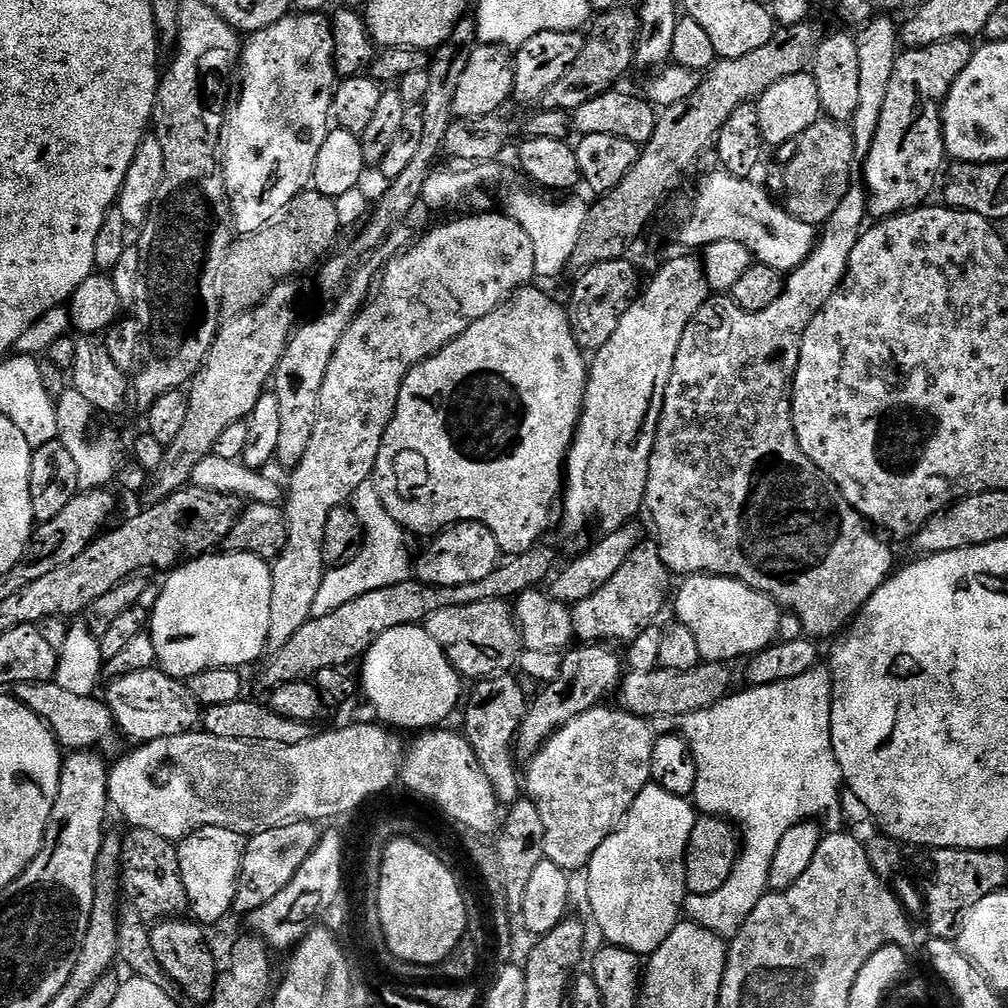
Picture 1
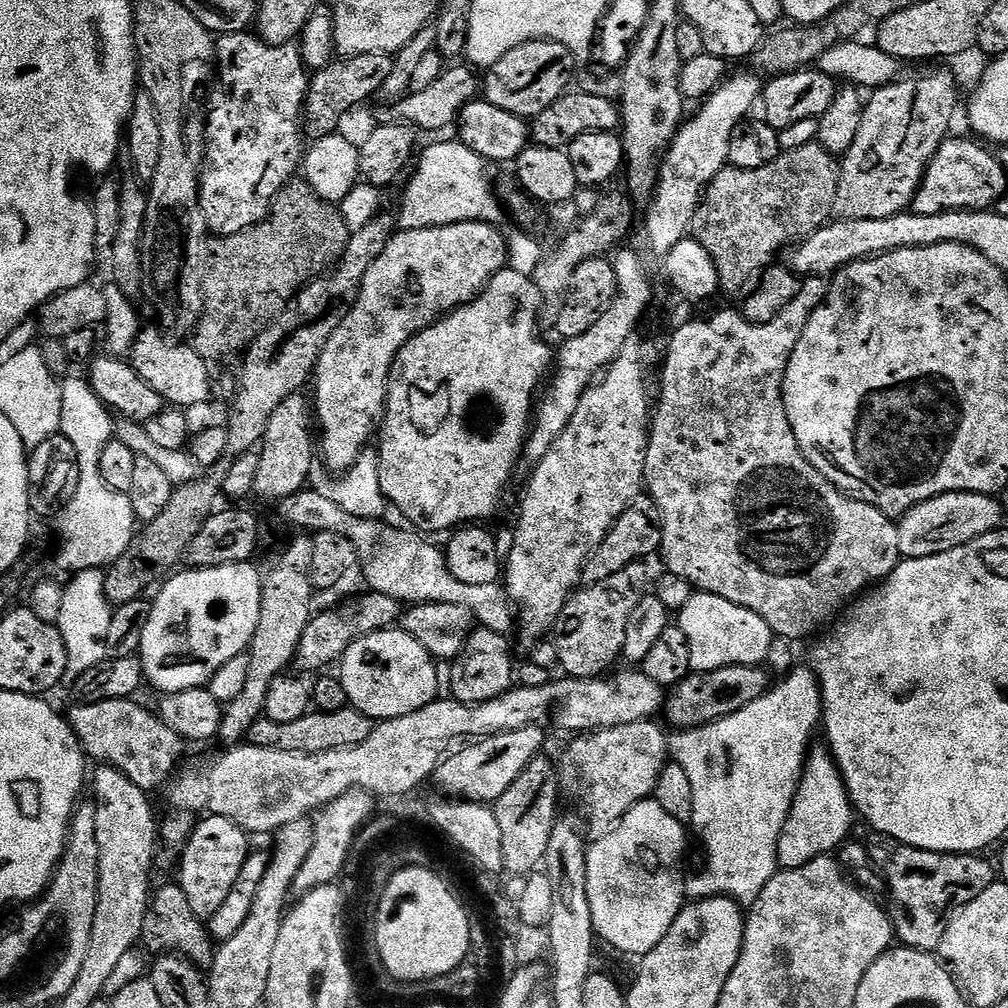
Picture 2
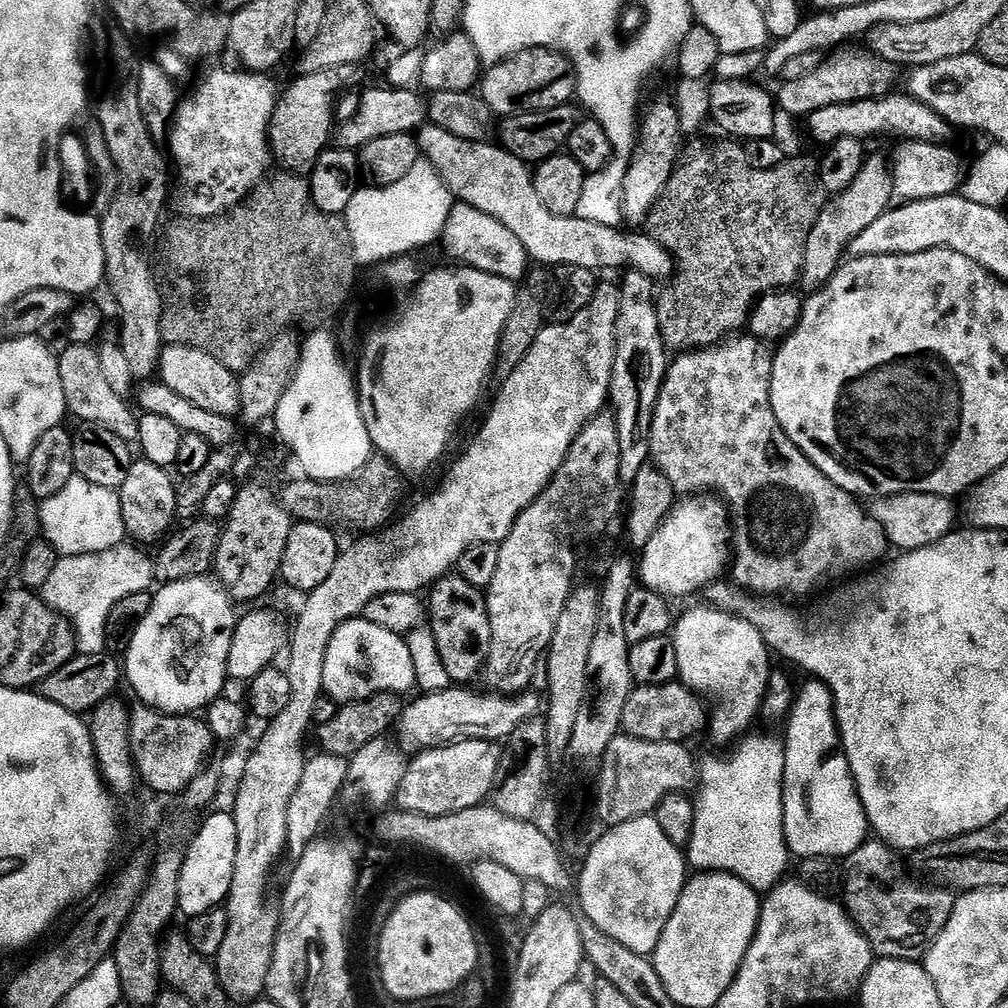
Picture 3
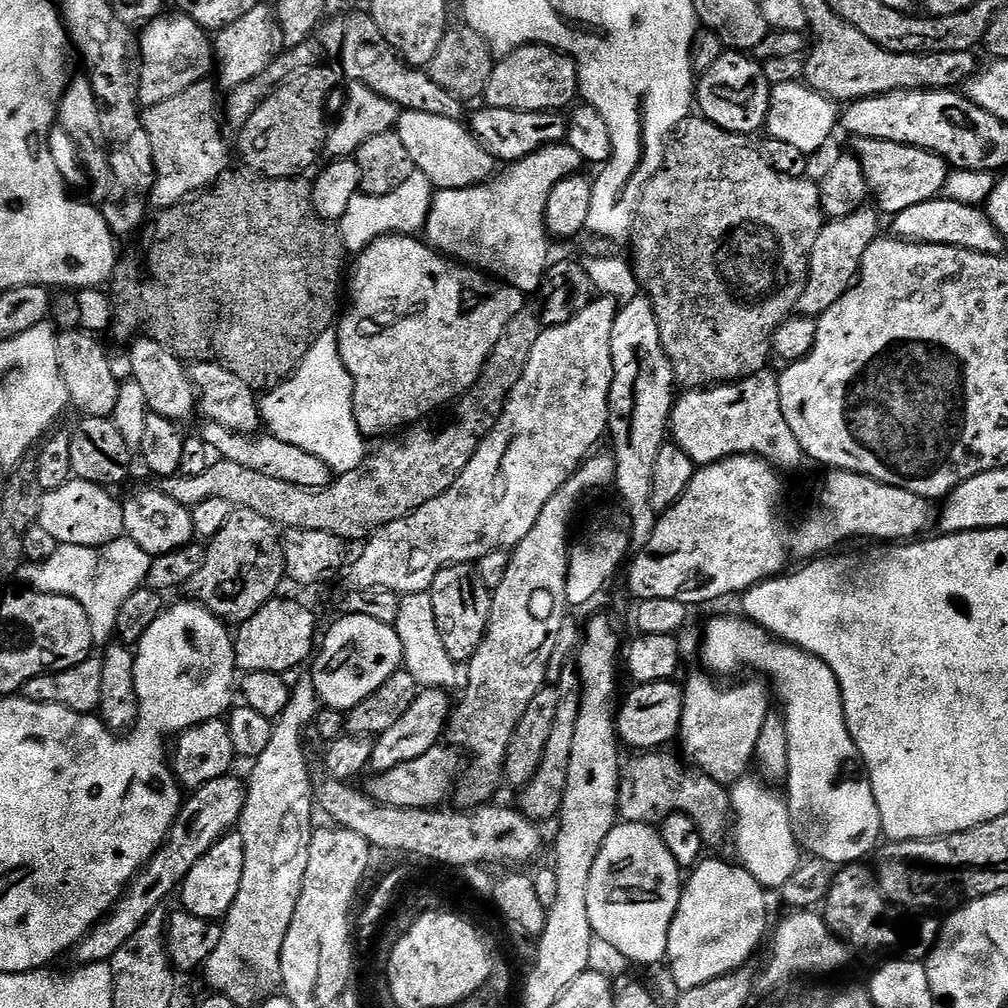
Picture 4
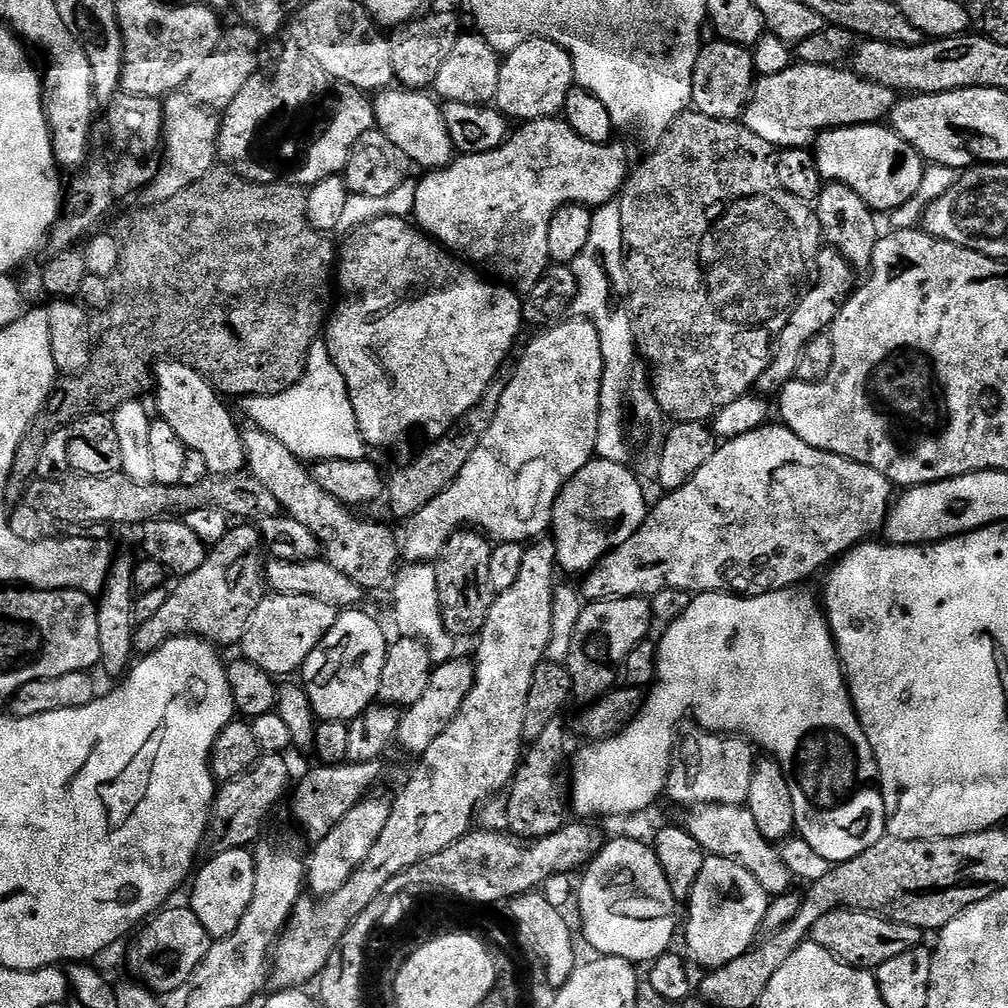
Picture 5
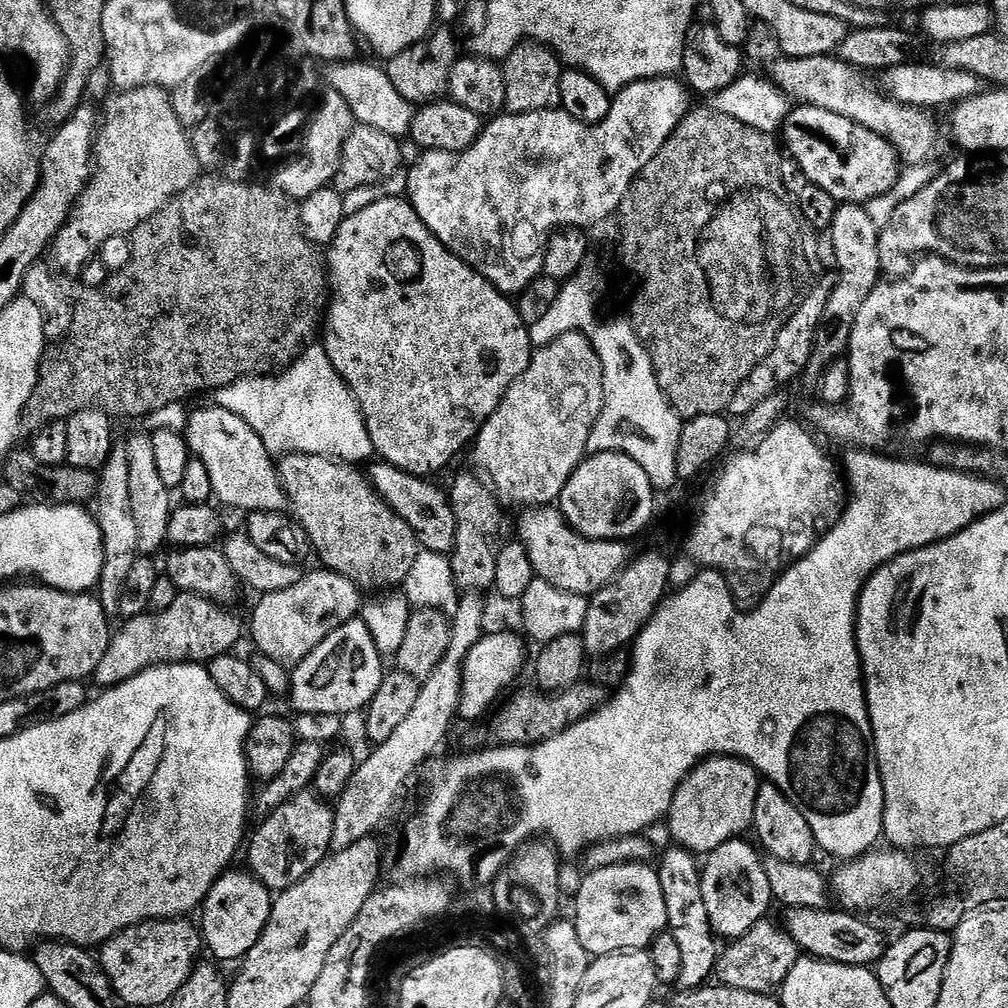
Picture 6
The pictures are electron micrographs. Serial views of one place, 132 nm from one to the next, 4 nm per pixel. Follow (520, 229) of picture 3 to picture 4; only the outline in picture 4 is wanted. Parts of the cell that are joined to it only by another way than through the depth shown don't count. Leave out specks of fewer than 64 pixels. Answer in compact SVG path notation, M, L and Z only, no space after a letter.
M401 111L394 129L410 153L415 171L424 172L437 189L472 188L492 179L498 162L472 137L471 131L461 121L438 118L438 114Z

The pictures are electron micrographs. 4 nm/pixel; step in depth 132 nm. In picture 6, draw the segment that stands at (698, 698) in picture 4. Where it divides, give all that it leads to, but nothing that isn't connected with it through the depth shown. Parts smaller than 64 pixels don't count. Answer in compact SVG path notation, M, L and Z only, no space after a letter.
M734 756L701 760L678 786L668 807L666 825L675 843L693 854L711 854L726 842L743 837L752 828L754 804L762 780L755 768Z

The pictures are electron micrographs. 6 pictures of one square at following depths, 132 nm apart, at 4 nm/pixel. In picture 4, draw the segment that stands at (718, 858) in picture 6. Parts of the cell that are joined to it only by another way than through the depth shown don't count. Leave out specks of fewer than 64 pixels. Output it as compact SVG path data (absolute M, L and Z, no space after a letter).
M701 859L683 885L667 938L669 964L679 991L702 986L743 967L761 942L768 920L767 891L739 863Z

